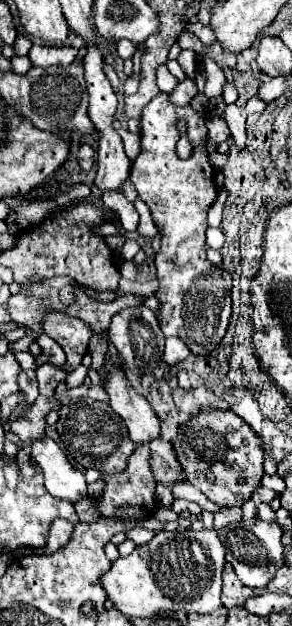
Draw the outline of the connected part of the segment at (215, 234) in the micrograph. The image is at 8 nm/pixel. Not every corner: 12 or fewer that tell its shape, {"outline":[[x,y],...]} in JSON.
{"outline":[[208,227],[207,245],[221,249],[225,235],[221,228]]}

